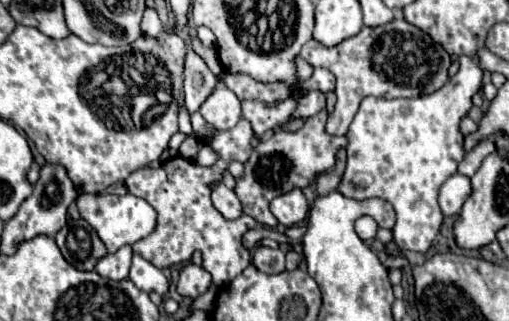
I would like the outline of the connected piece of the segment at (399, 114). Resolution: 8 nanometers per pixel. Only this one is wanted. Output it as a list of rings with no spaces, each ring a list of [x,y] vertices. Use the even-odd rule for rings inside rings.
[[[461,56],[459,72],[449,78],[449,82],[435,90],[433,94],[425,94],[419,98],[399,98],[399,100],[385,100],[385,98],[365,98],[355,114],[349,132],[347,132],[347,168],[339,184],[339,192],[347,198],[367,200],[367,198],[381,198],[391,202],[397,212],[397,222],[393,226],[393,240],[401,250],[413,252],[427,252],[433,238],[439,232],[443,222],[443,212],[439,208],[437,196],[443,182],[457,172],[459,162],[465,156],[463,150],[463,134],[459,132],[461,118],[471,110],[471,96],[481,90],[483,70],[479,68],[477,60]]]

